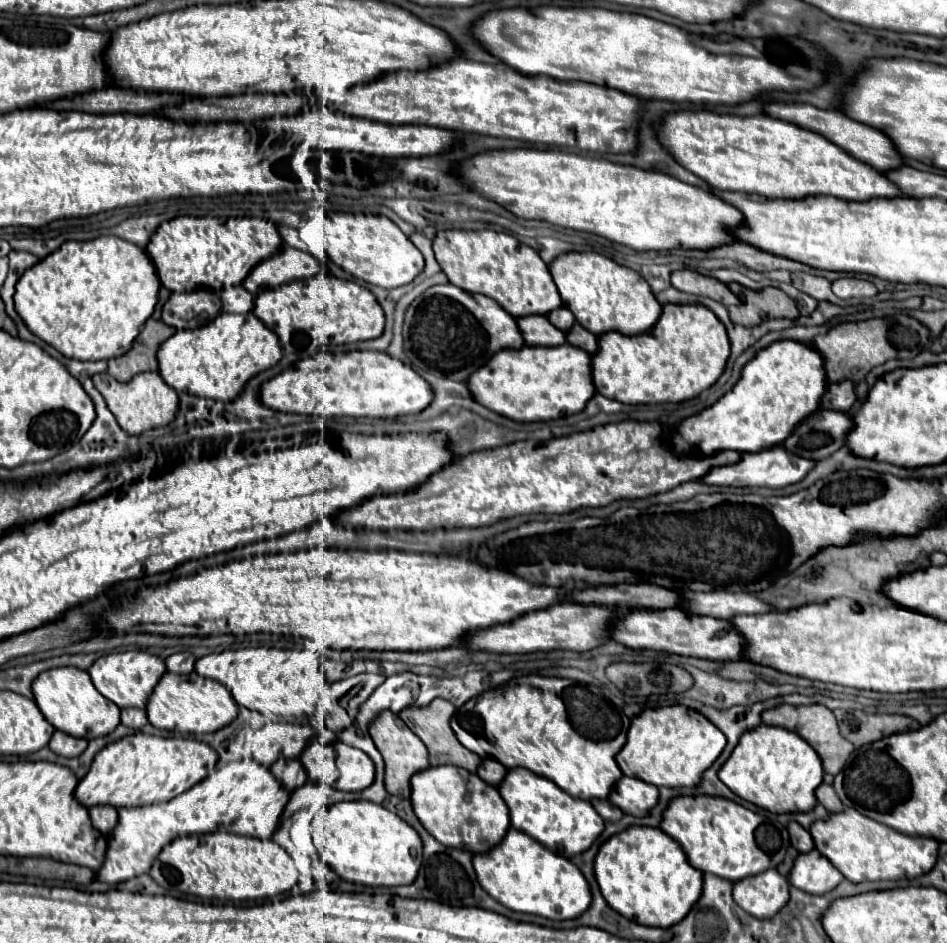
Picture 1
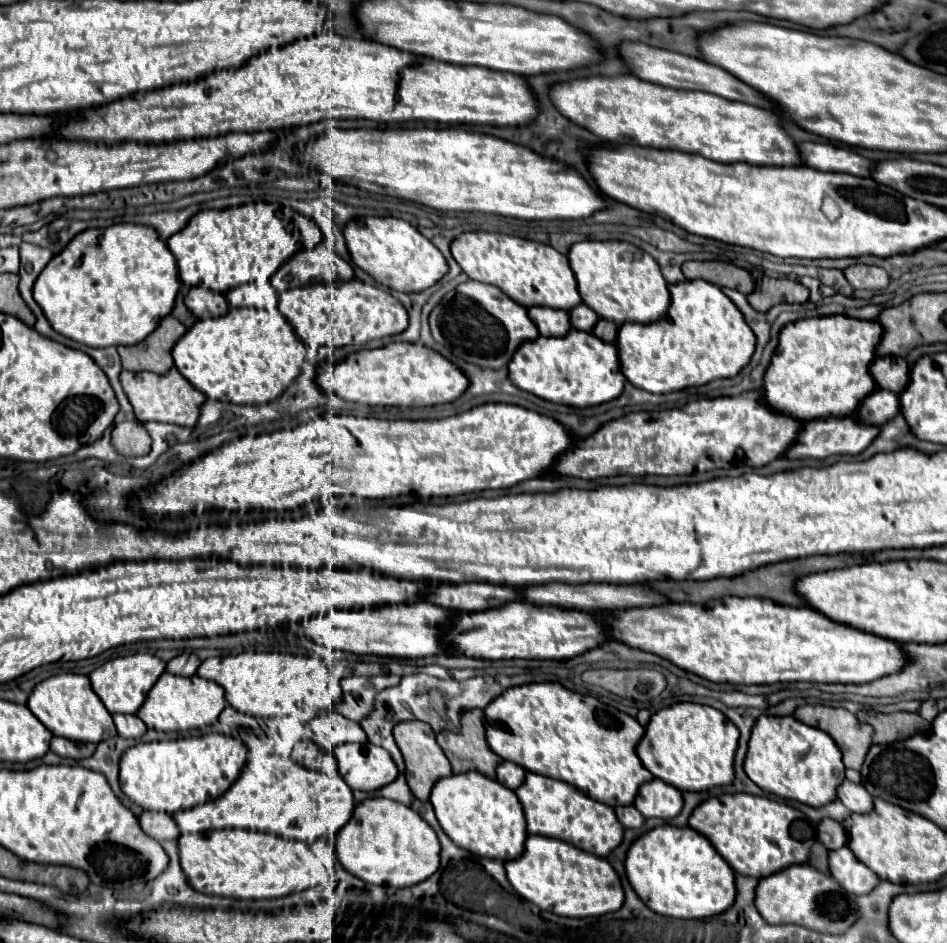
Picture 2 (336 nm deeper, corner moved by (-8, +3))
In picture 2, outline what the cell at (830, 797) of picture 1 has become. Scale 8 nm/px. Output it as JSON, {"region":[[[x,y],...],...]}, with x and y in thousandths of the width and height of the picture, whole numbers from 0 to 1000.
{"region":[[[891,827],[885,834],[885,848],[898,859],[898,861],[919,861],[921,859],[921,844],[910,836],[910,831],[902,831],[898,827]]]}

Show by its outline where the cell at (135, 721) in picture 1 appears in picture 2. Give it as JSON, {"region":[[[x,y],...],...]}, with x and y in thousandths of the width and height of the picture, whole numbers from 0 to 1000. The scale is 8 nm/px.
{"region":[[[120,757],[120,768],[127,780],[148,783],[154,776],[154,768],[144,757]]]}

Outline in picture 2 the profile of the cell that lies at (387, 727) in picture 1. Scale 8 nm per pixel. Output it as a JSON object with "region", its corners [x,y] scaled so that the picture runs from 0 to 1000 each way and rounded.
{"region":[[[433,764],[433,766],[420,766],[416,770],[416,785],[427,802],[427,810],[429,810],[429,829],[435,838],[435,842],[444,848],[452,848],[456,834],[460,831],[460,827],[475,823],[475,808],[469,802],[467,793],[460,789],[460,778],[456,776],[454,768],[444,766],[444,764]]]}

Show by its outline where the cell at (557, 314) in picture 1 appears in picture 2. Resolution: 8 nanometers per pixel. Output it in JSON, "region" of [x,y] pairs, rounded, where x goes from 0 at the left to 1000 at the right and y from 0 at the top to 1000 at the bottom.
{"region":[[[610,322],[608,327],[602,329],[602,341],[608,350],[623,350],[631,341],[631,335],[627,329],[623,329],[619,322]]]}

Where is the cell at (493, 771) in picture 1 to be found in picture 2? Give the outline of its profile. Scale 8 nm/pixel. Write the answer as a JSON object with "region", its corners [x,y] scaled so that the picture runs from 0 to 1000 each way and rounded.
{"region":[[[528,808],[526,814],[524,814],[524,821],[526,821],[526,829],[528,829],[528,831],[532,831],[534,836],[545,838],[547,831],[551,831],[551,827],[553,827],[555,817],[549,814],[549,812],[543,810],[543,808]]]}

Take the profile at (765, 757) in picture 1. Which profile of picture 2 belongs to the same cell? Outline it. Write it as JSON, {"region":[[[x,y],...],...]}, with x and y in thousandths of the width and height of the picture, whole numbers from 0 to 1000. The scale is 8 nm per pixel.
{"region":[[[803,759],[794,772],[790,800],[786,806],[790,825],[805,838],[843,848],[853,855],[870,855],[881,850],[883,836],[891,827],[891,810],[887,793],[872,776],[843,766],[838,759]]]}

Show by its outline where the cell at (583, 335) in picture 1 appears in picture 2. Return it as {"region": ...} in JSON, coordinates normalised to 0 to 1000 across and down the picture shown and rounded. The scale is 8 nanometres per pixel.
{"region":[[[631,339],[629,346],[625,348],[625,352],[627,352],[627,356],[631,356],[638,363],[648,363],[650,361],[650,352],[653,352],[653,346],[650,344],[644,344],[642,339]]]}

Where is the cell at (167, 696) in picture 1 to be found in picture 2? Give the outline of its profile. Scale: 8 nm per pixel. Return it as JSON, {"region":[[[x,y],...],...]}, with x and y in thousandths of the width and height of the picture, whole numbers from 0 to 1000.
{"region":[[[175,713],[167,721],[167,725],[163,725],[163,730],[158,732],[158,738],[154,740],[154,747],[150,747],[150,751],[146,753],[146,759],[156,772],[171,776],[188,776],[226,768],[237,751],[239,751],[239,736],[234,727],[211,717],[194,719]]]}

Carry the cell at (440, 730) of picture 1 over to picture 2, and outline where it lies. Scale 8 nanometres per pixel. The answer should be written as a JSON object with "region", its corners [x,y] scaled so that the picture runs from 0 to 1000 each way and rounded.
{"region":[[[492,753],[486,759],[486,776],[467,774],[460,778],[465,793],[477,810],[477,819],[503,817],[515,825],[524,825],[524,812],[530,808],[513,789],[509,753]]]}

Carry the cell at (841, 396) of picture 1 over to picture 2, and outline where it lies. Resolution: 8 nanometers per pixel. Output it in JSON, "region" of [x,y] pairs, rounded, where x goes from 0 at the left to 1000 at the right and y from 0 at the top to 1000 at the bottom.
{"region":[[[936,378],[936,380],[925,380],[919,386],[919,397],[925,405],[925,411],[929,414],[940,414],[944,418],[950,418],[957,407],[959,407],[959,386],[955,380],[946,378]]]}

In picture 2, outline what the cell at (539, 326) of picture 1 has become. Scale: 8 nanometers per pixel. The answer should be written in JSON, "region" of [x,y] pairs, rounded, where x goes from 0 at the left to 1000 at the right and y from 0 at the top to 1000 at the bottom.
{"region":[[[562,324],[558,327],[558,335],[566,344],[570,356],[598,356],[598,352],[602,352],[604,348],[598,329]]]}

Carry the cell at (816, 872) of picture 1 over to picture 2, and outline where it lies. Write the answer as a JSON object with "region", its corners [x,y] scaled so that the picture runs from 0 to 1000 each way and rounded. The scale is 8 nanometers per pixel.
{"region":[[[893,897],[874,906],[874,918],[879,931],[898,948],[914,948],[927,937],[927,929],[906,914]]]}

